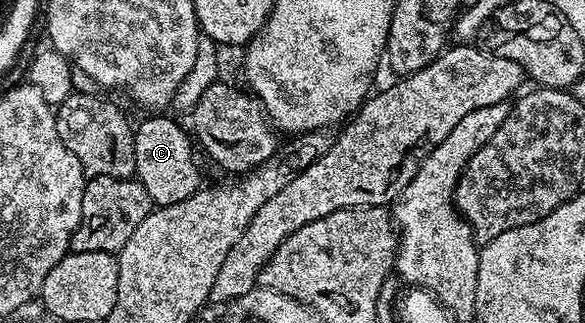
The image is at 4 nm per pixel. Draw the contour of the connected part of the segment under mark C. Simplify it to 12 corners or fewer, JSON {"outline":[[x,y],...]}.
{"outline":[[164,115],[134,128],[135,179],[156,208],[201,187],[194,140]]}

